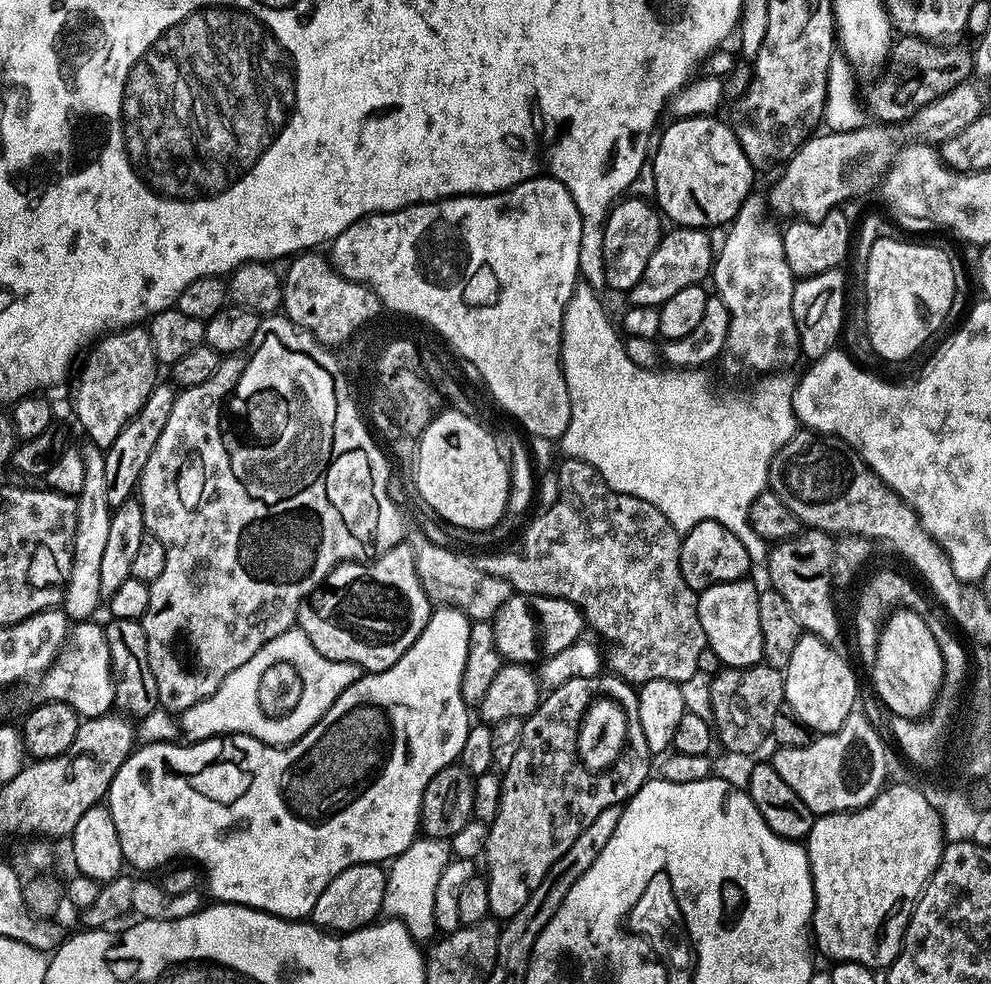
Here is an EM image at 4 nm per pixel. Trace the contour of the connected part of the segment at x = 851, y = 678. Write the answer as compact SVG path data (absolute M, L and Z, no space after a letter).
M801 635L798 646L794 646L794 654L790 654L790 662L782 670L784 703L789 704L800 721L816 734L837 732L857 707L856 676L836 651L833 645L817 636Z

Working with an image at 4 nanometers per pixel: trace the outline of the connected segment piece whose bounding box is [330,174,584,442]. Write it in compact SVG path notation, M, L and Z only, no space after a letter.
M541 174L533 180L515 184L505 192L494 192L491 196L450 196L447 200L431 200L428 204L399 208L397 212L375 212L372 216L364 216L331 241L330 263L346 279L371 288L387 311L389 308L392 312L401 312L404 316L413 316L429 324L462 359L469 360L480 371L489 394L517 420L515 423L529 437L541 436L544 440L556 442L563 436L570 422L570 390L566 390L566 378L560 365L560 339L566 306L581 279L578 250L583 242L584 219L580 217L570 190L566 190L566 186L562 186L562 182L553 176Z

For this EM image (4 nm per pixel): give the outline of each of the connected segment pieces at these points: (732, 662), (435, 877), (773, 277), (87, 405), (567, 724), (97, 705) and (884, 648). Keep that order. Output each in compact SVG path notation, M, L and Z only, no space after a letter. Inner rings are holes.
M745 578L734 582L722 582L705 588L696 598L698 622L702 622L706 646L718 659L721 665L729 668L752 668L761 663L764 658L762 650L762 625L758 622L758 598L761 589L751 584L751 579Z
M419 837L402 854L393 857L387 867L386 894L383 896L381 913L387 919L399 919L407 926L413 939L418 942L433 939L437 933L434 918L434 895L442 870L452 859L451 843L432 837Z
M753 194L744 199L739 214L727 229L729 232L724 245L721 248L719 245L715 253L710 273L711 283L716 283L715 295L720 297L730 314L730 326L724 347L726 360L728 356L734 367L741 368L744 372L756 372L755 374L771 374L791 369L791 364L802 356L798 326L794 322L794 286L797 277L792 275L790 262L786 262L784 233L768 221L769 212L770 205L763 195Z
M144 326L122 328L99 337L87 349L83 360L84 369L80 372L80 385L76 388L72 408L76 411L77 422L89 436L88 440L107 450L112 447L114 438L118 438L118 434L136 417L138 410L142 410L142 402L146 402L150 390L157 384L158 361L150 334Z
M601 674L590 678L570 678L562 686L551 689L541 699L540 705L524 720L522 738L518 742L518 750L514 750L514 758L510 766L502 774L500 781L500 801L498 814L494 822L488 825L488 837L482 863L488 867L486 879L490 894L490 913L497 921L511 920L522 906L526 906L526 898L530 898L537 886L546 878L550 866L574 846L574 838L602 814L615 804L623 805L650 778L648 767L654 760L654 753L646 746L646 737L642 734L642 726L636 721L638 718L637 689L615 674ZM597 697L611 697L624 709L628 717L627 744L620 755L620 759L607 771L592 772L581 764L576 748L577 732L583 721L584 712L588 705Z
M76 622L71 625L60 655L38 680L40 692L44 695L41 697L45 701L57 700L68 704L84 720L109 715L115 703L112 663L110 648L106 646L106 634L99 623L92 623L96 622Z
M902 608L884 621L877 642L877 658L870 668L872 684L891 715L918 720L933 711L944 682L943 656L930 626L916 612Z

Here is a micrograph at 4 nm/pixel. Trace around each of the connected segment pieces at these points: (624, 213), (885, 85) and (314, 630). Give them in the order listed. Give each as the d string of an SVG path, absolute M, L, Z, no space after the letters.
M624 198L613 204L604 224L603 242L607 287L624 294L631 293L632 288L638 286L642 270L646 270L646 262L650 262L650 254L654 254L661 236L666 231L661 213L651 203L648 205L647 199L628 199Z
M917 36L899 37L889 49L884 76L864 93L867 111L884 124L911 119L922 106L949 93L956 84L967 81L974 72L972 52L964 48L946 48L952 47L933 44Z
M402 542L371 562L337 564L323 584L296 611L296 624L314 642L314 650L331 660L359 664L365 673L381 672L420 637L434 605L418 582L414 558Z

